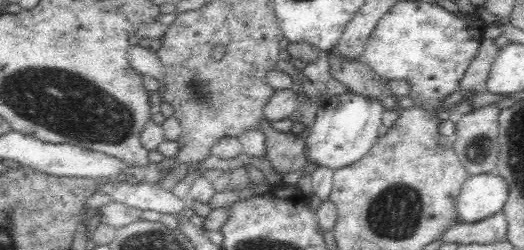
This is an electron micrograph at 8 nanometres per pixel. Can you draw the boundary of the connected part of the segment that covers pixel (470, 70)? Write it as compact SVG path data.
M483 39L480 43L477 55L470 66L464 71L457 90L484 89L489 72L500 49L492 39Z

